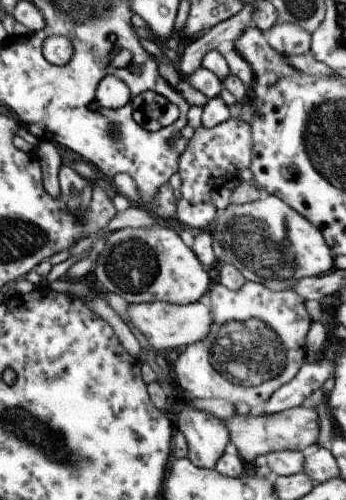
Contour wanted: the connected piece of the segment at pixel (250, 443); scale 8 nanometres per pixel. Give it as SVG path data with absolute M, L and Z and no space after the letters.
M304 406L286 409L269 415L259 414L255 417L241 418L239 415L229 415L221 419L229 431L230 439L237 448L239 456L244 461L258 463L260 457L277 451L303 451L309 445L317 444L321 431L319 415L313 409Z

